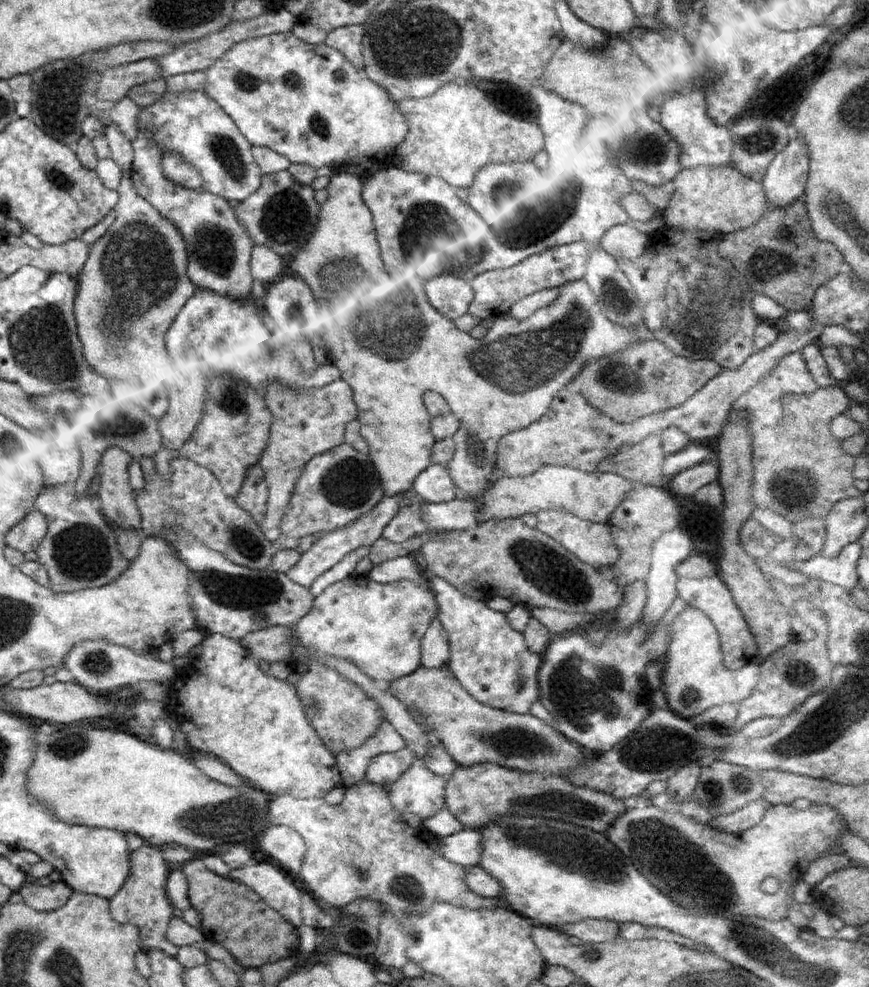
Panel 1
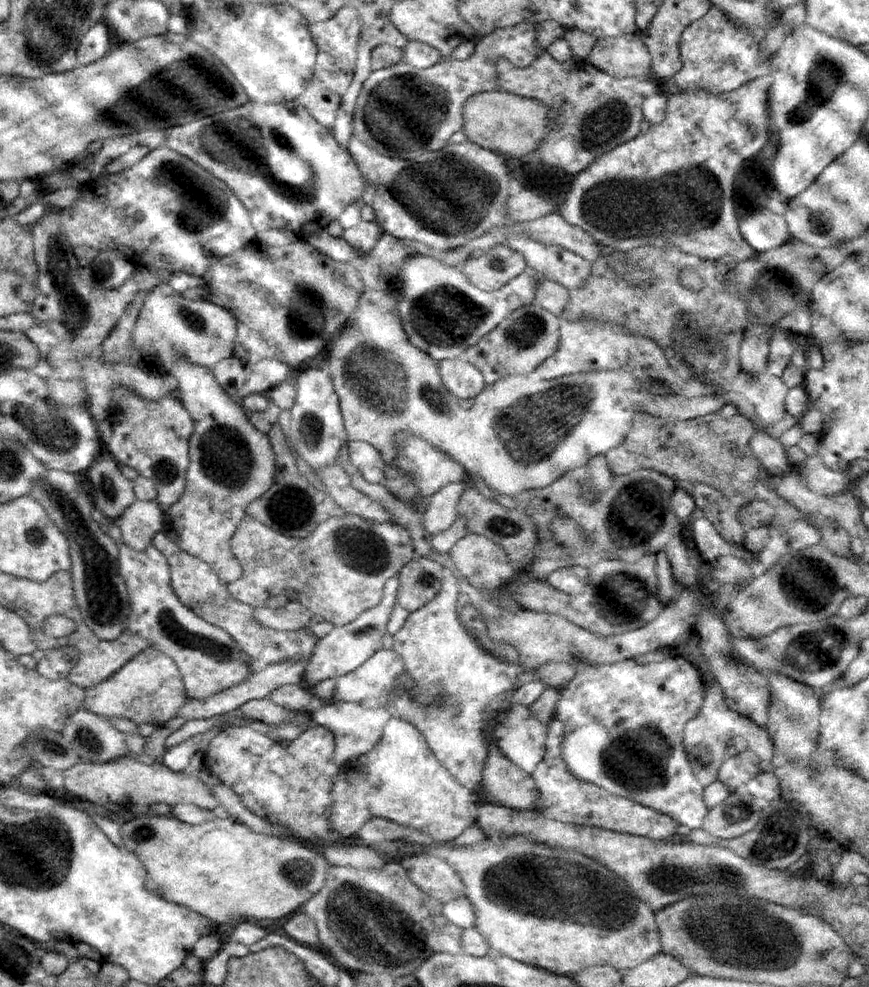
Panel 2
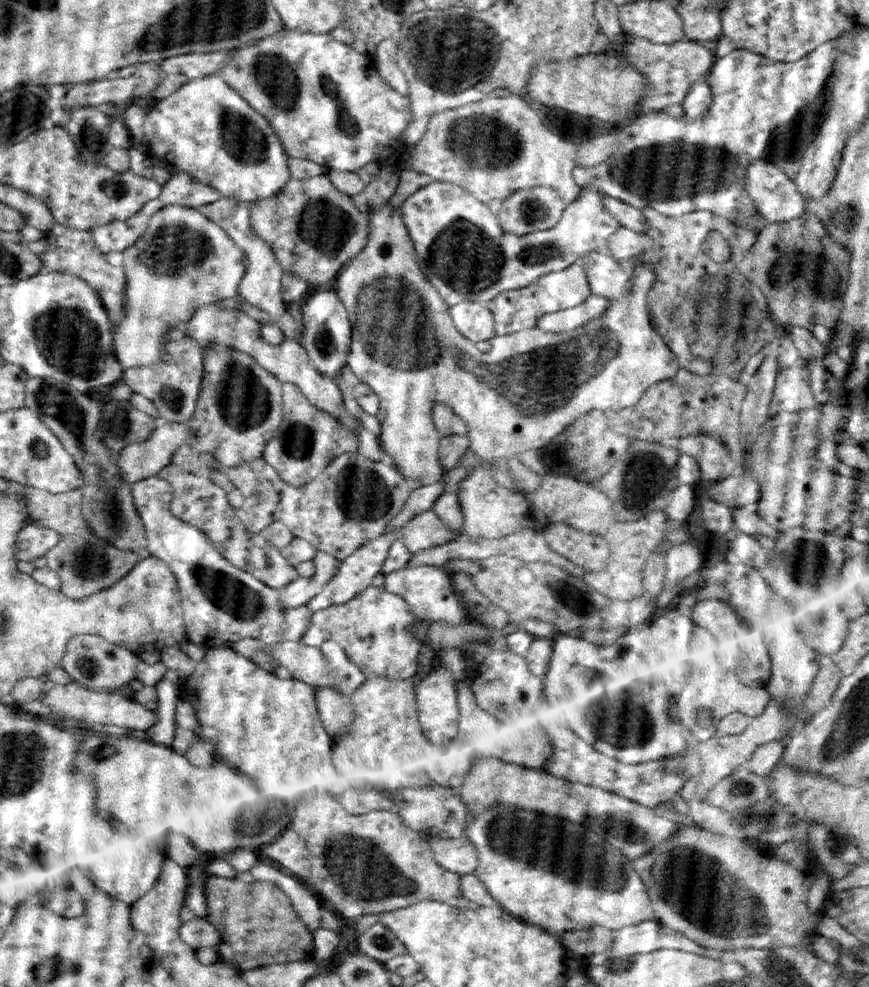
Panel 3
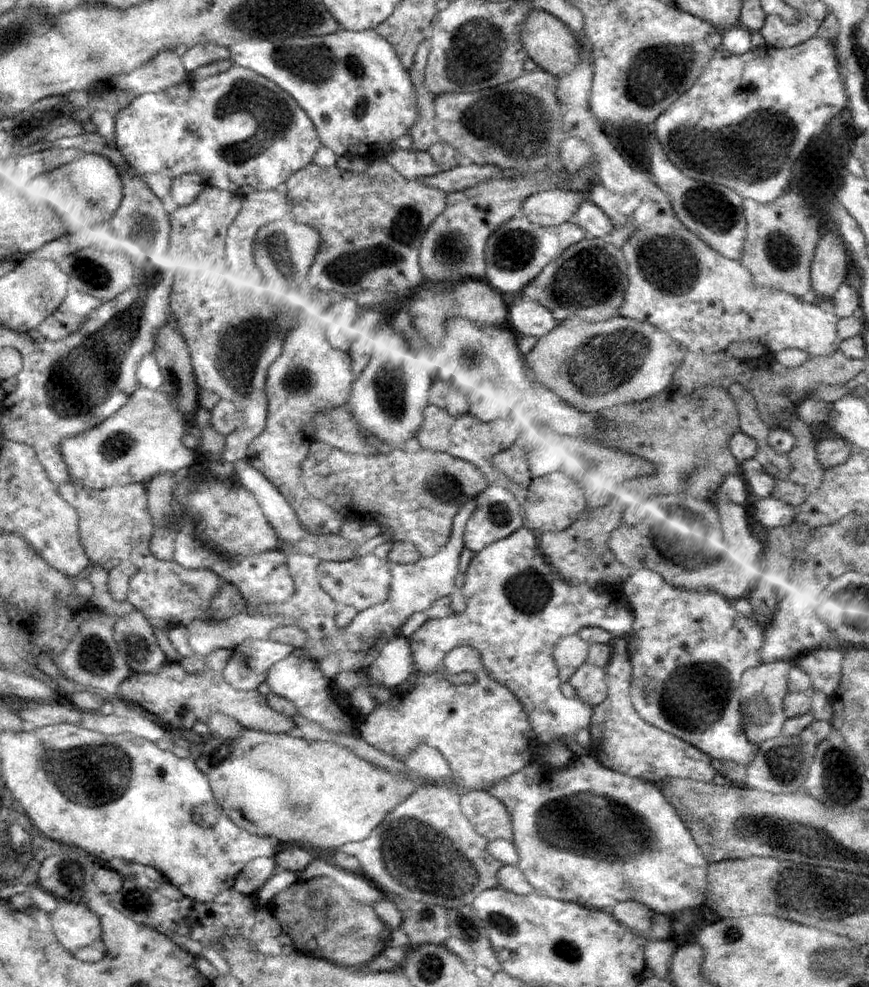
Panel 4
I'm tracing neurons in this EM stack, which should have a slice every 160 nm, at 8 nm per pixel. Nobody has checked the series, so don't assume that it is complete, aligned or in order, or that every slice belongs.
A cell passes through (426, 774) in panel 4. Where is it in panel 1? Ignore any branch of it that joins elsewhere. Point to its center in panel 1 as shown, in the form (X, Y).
(387, 769)

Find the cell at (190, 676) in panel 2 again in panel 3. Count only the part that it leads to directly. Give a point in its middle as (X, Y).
(222, 605)

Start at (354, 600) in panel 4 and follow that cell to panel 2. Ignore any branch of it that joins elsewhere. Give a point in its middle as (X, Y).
(198, 588)

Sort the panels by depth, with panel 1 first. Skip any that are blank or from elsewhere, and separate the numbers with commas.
1, 3, 2, 4

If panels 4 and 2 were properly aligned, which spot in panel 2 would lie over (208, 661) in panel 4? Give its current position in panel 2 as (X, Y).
(140, 738)

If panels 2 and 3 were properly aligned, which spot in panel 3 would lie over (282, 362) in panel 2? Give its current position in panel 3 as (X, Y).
(296, 296)

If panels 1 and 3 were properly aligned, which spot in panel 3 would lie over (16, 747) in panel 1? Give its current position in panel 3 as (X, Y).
(27, 752)

